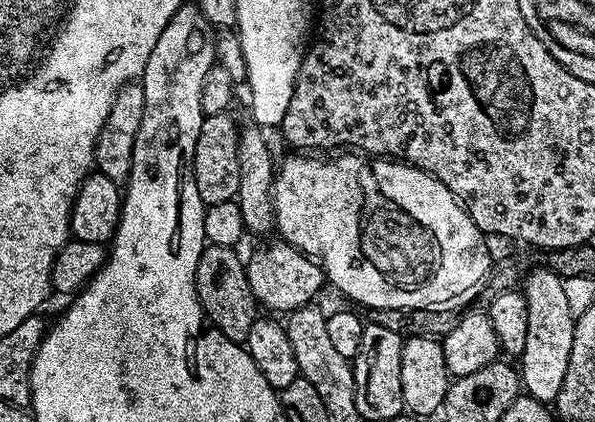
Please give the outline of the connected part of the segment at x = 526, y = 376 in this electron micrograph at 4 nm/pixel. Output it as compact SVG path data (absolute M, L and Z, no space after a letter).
M548 268L532 269L521 282L521 293L529 308L529 332L521 355L521 386L530 397L551 404L561 392L561 384L565 384L577 315L569 312L563 278Z

